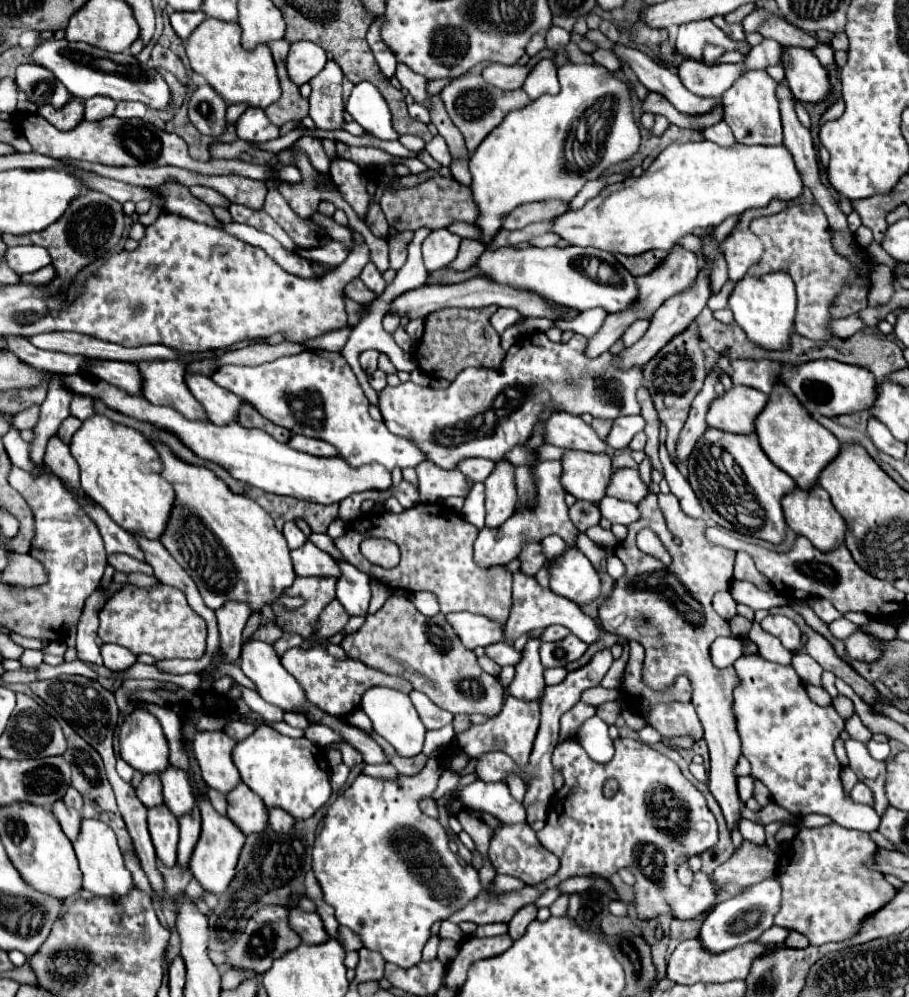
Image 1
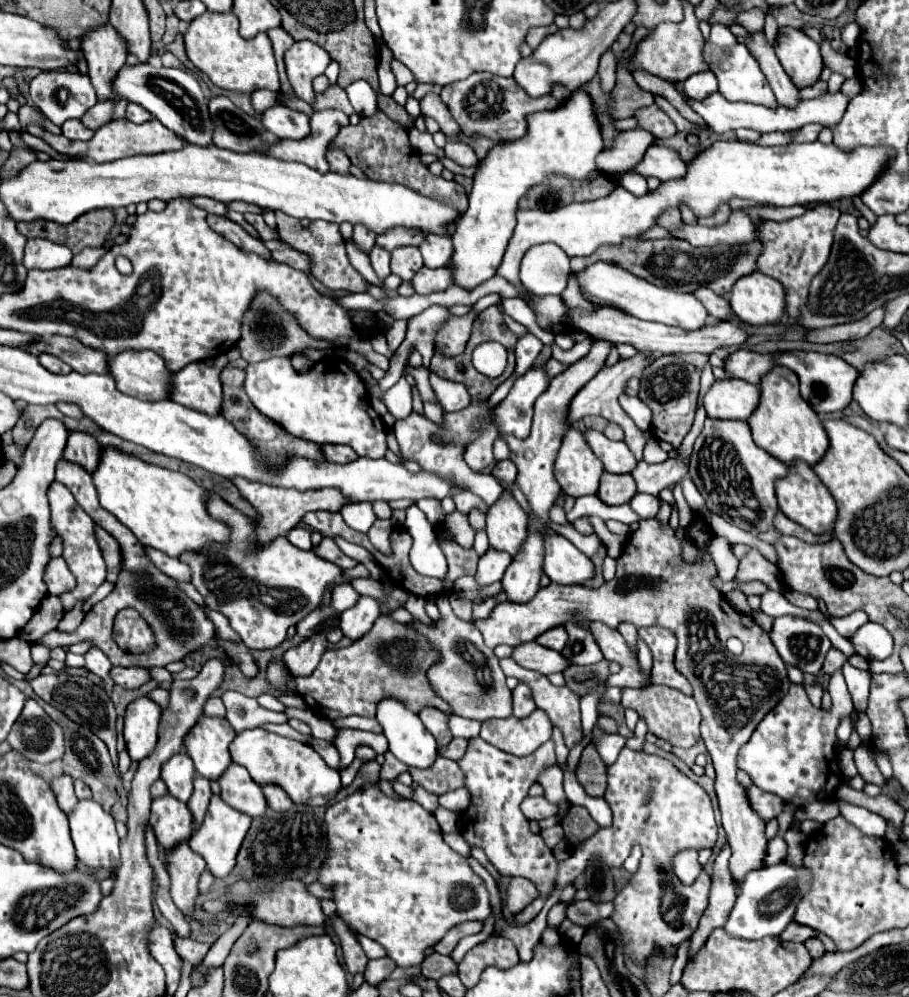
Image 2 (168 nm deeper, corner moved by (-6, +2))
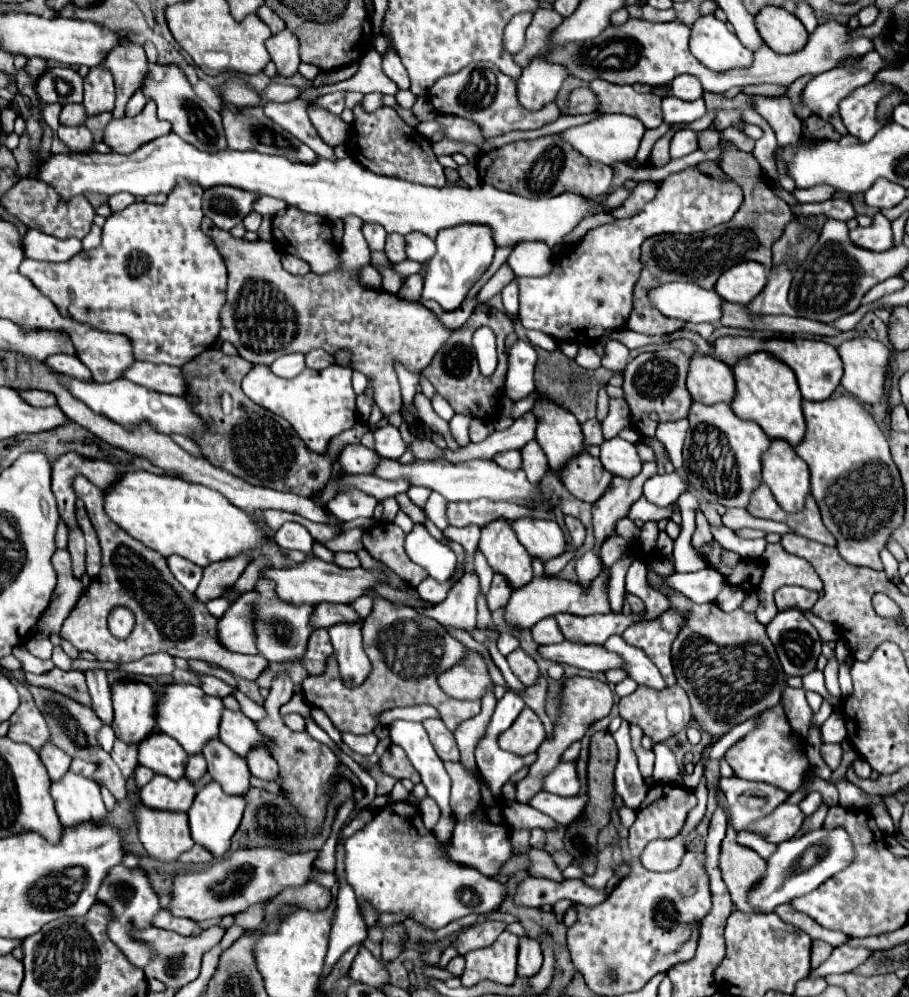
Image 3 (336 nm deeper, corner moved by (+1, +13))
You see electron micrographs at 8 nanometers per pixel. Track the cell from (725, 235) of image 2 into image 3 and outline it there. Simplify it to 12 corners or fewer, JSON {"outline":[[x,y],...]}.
{"outline":[[689,166],[639,214],[589,230],[541,278],[518,317],[587,346],[623,330],[641,244],[725,224],[733,178]]}

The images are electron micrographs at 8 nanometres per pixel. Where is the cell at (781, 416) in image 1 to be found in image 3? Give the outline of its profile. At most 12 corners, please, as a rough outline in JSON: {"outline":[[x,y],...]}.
{"outline":[[759,352],[733,366],[733,412],[769,438],[805,436],[789,366]]}

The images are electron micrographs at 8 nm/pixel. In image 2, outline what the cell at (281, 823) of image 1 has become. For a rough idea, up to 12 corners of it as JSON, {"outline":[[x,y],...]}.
{"outline":[[264,787],[268,807],[286,813],[294,805],[280,787]]}

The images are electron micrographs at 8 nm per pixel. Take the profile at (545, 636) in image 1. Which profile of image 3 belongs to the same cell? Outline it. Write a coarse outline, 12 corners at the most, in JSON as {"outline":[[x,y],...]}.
{"outline":[[545,618],[533,628],[539,646],[559,644],[565,638],[555,618]]}

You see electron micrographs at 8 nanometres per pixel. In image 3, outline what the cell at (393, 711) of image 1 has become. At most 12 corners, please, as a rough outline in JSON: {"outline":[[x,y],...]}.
{"outline":[[421,722],[389,726],[427,794],[439,804],[439,842],[453,832],[451,780]]}

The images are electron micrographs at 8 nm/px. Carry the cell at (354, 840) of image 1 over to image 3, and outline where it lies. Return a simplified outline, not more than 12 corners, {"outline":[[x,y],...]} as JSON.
{"outline":[[395,802],[345,842],[347,882],[427,928],[503,904]]}

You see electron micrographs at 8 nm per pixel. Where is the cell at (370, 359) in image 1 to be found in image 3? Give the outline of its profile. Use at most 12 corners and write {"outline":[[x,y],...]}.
{"outline":[[477,224],[445,228],[419,302],[461,306],[497,246]]}

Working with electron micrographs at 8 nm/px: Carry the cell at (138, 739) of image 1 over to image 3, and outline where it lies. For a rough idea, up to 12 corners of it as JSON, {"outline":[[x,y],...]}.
{"outline":[[115,682],[113,732],[139,744],[155,730],[155,692]]}

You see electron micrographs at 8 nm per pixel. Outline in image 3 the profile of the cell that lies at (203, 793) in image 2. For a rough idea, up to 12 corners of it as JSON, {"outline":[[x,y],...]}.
{"outline":[[201,754],[191,756],[187,772],[191,782],[197,782],[207,772]]}

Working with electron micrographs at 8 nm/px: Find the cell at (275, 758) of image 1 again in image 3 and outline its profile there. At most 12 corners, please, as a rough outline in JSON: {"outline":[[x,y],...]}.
{"outline":[[223,708],[219,738],[239,756],[263,744],[253,720]]}

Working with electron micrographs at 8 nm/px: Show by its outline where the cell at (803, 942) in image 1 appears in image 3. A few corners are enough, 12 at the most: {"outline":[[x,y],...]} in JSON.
{"outline":[[815,940],[811,948],[811,968],[831,956],[833,946]]}

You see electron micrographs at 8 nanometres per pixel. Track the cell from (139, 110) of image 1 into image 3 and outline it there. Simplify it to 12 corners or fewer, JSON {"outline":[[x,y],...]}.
{"outline":[[135,92],[125,114],[137,116],[147,104],[143,92]]}

